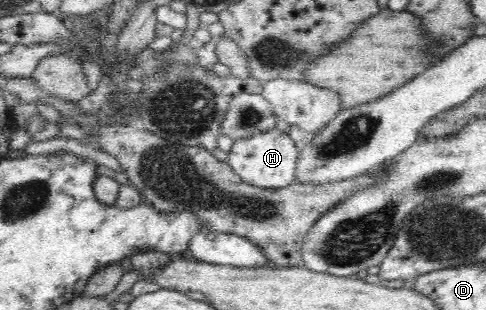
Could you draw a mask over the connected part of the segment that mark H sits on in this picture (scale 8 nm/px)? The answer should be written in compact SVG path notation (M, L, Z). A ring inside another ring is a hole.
M274 127L270 132L236 140L228 153L227 163L237 176L247 184L257 188L288 188L297 183L296 170L299 158L299 148L289 134L282 134Z

